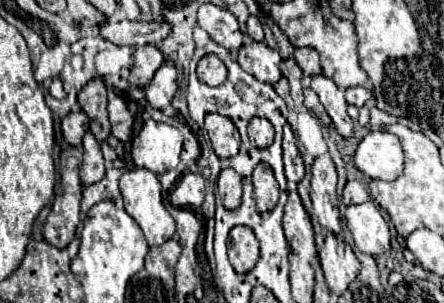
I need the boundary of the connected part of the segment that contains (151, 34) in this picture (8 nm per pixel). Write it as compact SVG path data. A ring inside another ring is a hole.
M107 21L101 25L101 37L115 45L147 45L159 43L171 33L171 25L165 21Z

